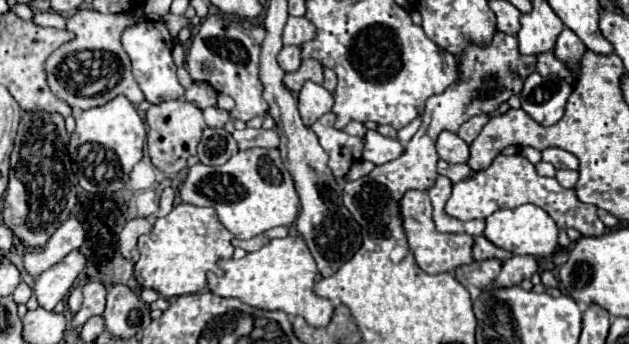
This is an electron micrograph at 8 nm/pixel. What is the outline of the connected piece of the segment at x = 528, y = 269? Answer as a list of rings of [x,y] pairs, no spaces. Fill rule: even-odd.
[[[512,256],[504,262],[504,266],[496,278],[496,286],[500,286],[500,288],[516,286],[524,278],[530,278],[536,270],[538,270],[538,262],[534,256]]]

